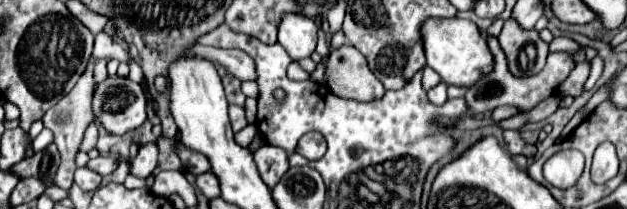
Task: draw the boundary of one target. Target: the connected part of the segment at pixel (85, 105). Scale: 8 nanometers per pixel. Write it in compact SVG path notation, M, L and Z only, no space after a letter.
M95 59L89 61L87 69L83 71L83 75L79 77L77 85L73 87L71 93L67 93L55 107L51 107L45 115L43 115L43 123L47 129L53 131L55 135L55 145L59 147L61 151L61 165L59 165L59 171L55 175L55 183L61 187L61 189L69 189L71 183L73 183L73 173L75 173L75 153L79 151L79 143L83 139L83 133L85 129L89 127L89 123L93 121L93 113L91 113L91 97L93 97L93 71L95 71Z

